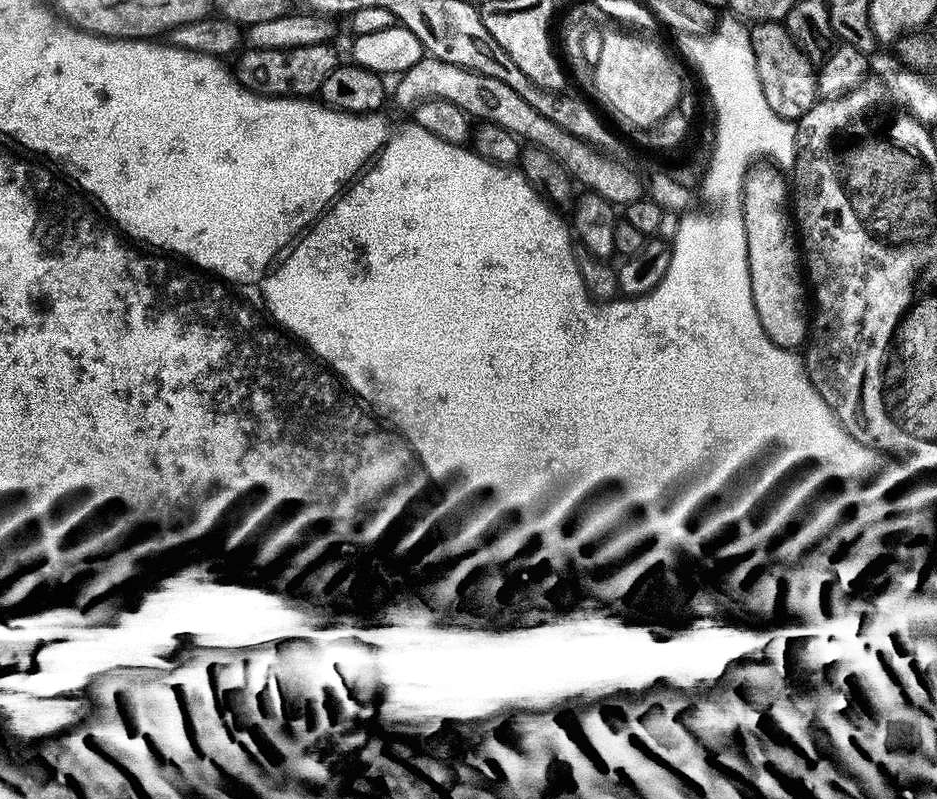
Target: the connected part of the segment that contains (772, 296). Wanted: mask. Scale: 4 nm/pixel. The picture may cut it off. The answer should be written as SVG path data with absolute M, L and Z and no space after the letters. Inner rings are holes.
M753 167L742 185L742 219L748 243L752 297L756 313L762 322L762 330L766 330L766 334L778 346L796 350L799 349L799 344L801 343L801 347L810 336L810 296L802 275L802 252L790 227L790 188L786 183L785 173L769 167Z

